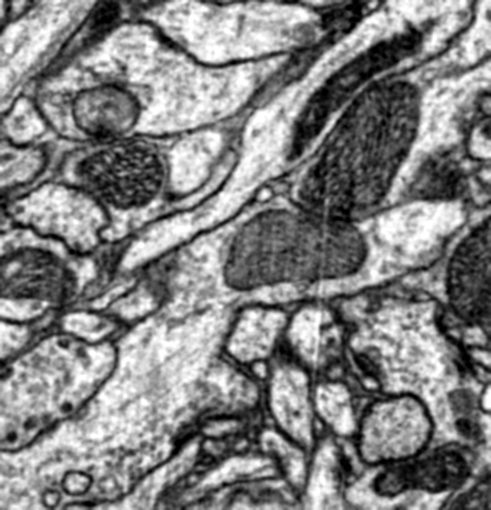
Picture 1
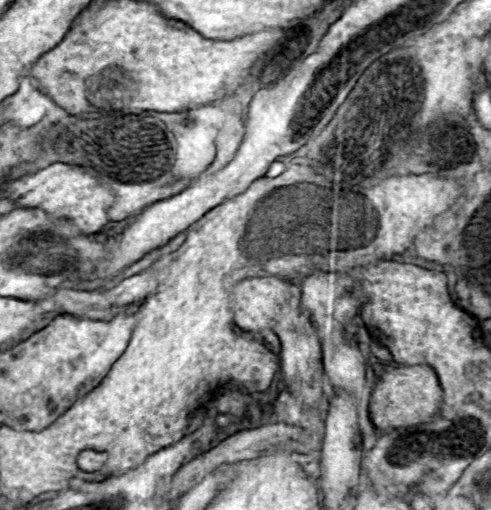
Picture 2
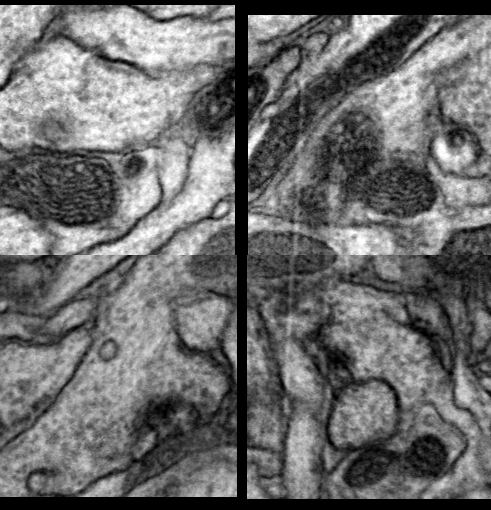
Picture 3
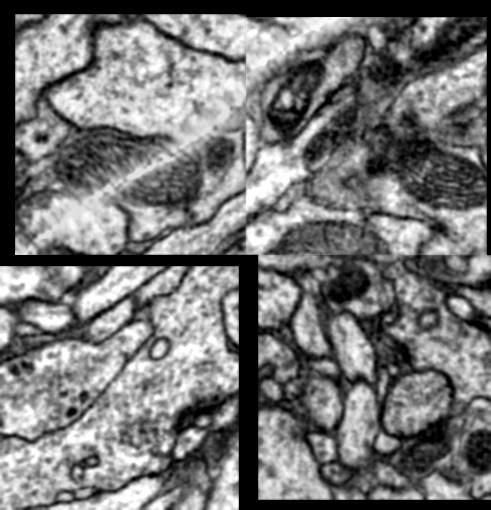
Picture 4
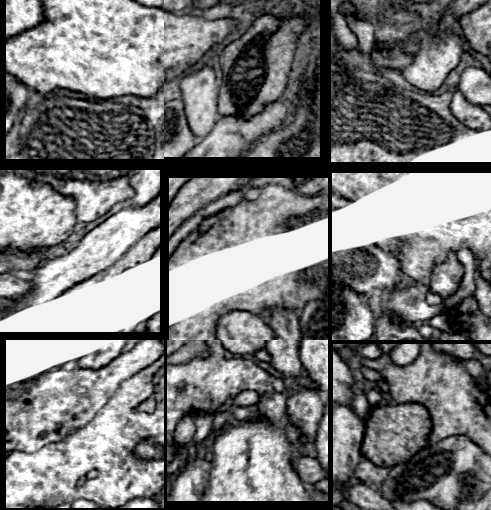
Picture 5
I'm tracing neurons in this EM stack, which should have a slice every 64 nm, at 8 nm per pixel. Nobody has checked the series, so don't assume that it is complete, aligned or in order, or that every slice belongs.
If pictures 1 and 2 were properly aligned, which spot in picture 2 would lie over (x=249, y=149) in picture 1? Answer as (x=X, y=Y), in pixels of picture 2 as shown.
(x=258, y=124)

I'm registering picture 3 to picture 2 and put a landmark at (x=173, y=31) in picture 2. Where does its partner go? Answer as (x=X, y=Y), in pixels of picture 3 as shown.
(x=117, y=72)

